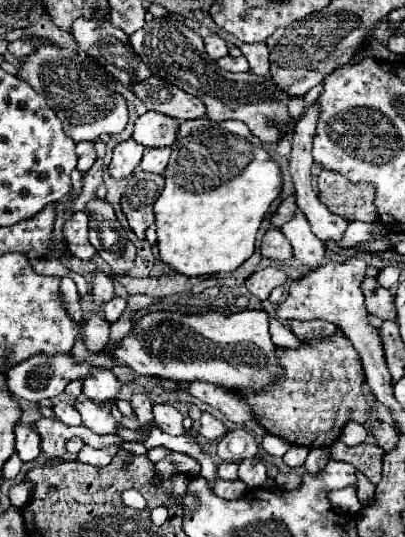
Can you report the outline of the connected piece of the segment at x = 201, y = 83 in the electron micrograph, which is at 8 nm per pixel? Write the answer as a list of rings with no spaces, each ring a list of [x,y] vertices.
[[[160,18],[134,32],[130,36],[130,42],[136,54],[144,60],[146,66],[150,66],[156,76],[168,80],[168,84],[184,88],[184,92],[200,96],[208,108],[210,120],[242,120],[262,142],[276,142],[278,138],[282,138],[276,132],[276,120],[284,120],[284,116],[288,116],[288,96],[284,96],[284,92],[276,92],[276,88],[272,88],[272,80],[266,80],[252,72],[234,74],[220,70],[218,64],[206,54],[202,36],[198,36],[186,24],[174,22],[170,18]]]

